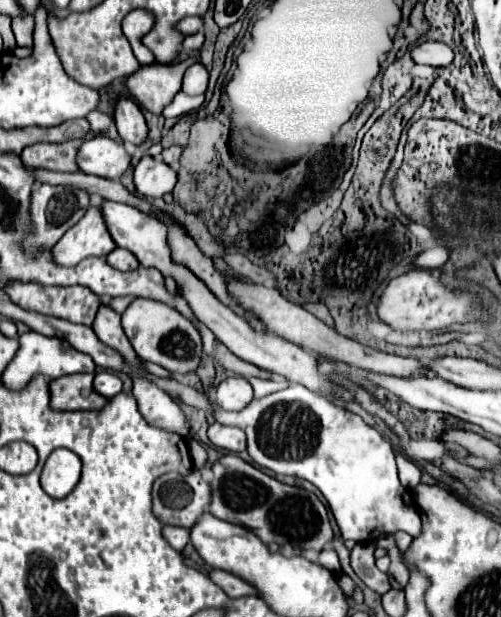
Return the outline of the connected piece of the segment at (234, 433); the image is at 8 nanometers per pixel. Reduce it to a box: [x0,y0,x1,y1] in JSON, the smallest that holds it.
[208,422,246,452]

